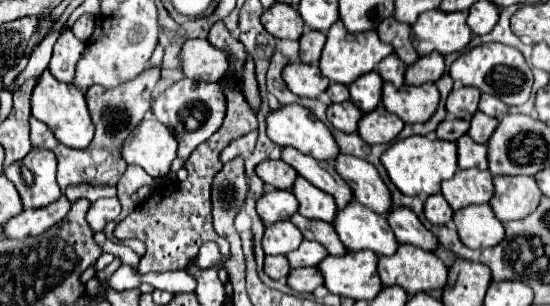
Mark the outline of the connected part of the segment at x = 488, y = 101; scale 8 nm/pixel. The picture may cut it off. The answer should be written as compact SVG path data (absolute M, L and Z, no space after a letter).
M481 94L481 102L479 102L479 110L497 118L501 112L507 112L507 106L497 98L497 96L491 96L491 94Z

